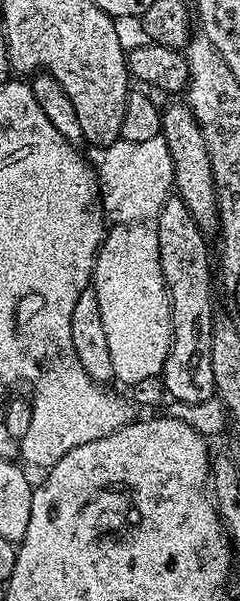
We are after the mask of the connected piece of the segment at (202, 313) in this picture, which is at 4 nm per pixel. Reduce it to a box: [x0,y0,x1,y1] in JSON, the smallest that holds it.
[156,197,216,403]

